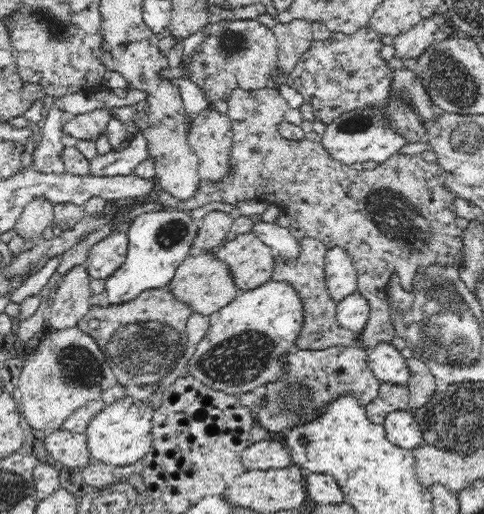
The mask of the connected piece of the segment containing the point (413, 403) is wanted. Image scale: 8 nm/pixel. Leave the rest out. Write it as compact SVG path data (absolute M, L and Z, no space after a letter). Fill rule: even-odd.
M418 358L407 359L410 366L410 380L408 387L410 389L409 408L413 411L424 407L426 403L437 393L435 376L424 361Z

